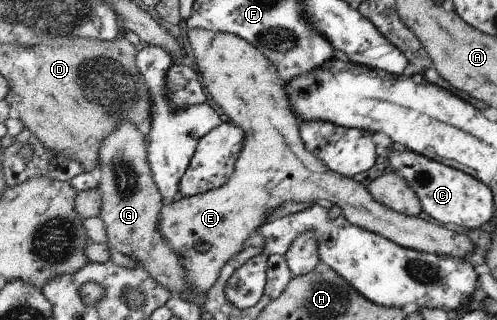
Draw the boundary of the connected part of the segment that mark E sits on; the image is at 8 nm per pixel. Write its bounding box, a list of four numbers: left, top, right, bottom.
[158,28,476,296]

